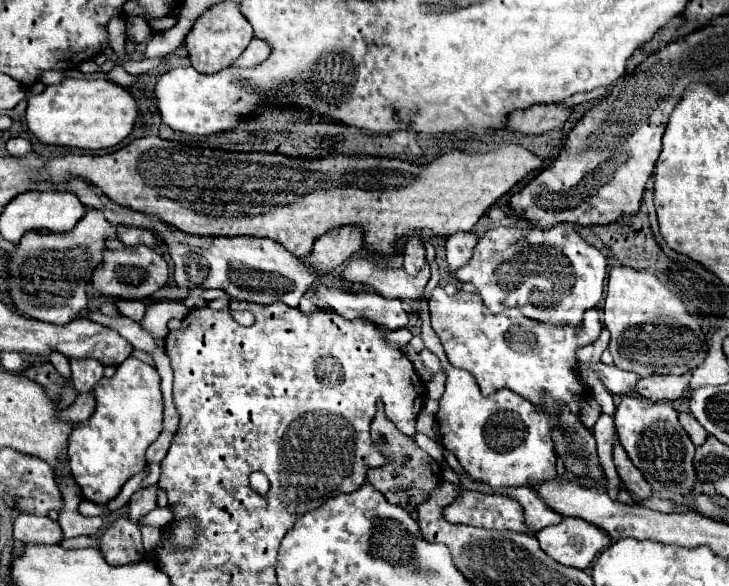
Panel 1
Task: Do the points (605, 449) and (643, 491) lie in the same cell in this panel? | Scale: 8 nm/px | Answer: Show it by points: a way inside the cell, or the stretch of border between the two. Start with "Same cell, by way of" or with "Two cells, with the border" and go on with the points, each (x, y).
Two cells, with the border (616, 440), (614, 442), (613, 461), (617, 470), (617, 475), (619, 476), (619, 479), (621, 479), (621, 483)

